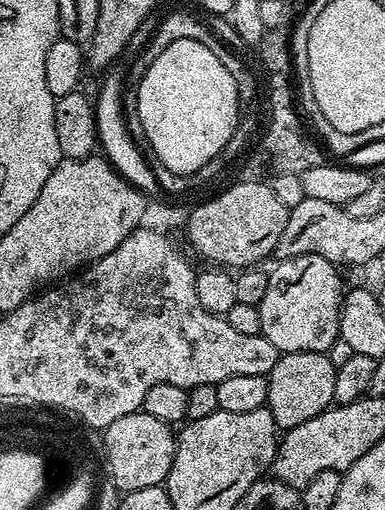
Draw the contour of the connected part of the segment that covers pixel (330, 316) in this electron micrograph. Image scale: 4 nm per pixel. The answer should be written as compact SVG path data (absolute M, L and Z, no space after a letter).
M322 255L285 257L268 273L266 295L259 305L261 334L281 353L314 351L327 353L340 336L340 305L345 286L340 286L341 270Z

